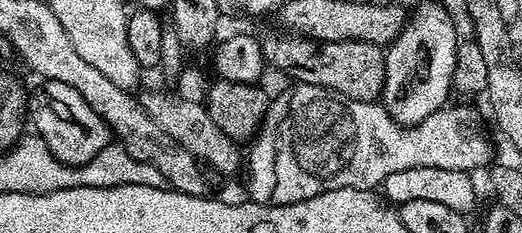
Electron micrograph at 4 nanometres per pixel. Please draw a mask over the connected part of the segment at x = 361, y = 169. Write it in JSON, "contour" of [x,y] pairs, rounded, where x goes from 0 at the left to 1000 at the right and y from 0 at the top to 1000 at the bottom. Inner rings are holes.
{"contour":[[[584,352],[563,373],[521,416],[504,528],[479,614],[481,644],[473,652],[469,747],[473,730],[475,845],[492,871],[544,884],[653,807],[716,820],[738,755],[753,755],[753,738],[768,738],[776,721],[860,721],[912,738],[943,691],[939,601],[879,472],[831,472],[795,541],[766,541],[724,433],[665,425],[638,386]]]}

